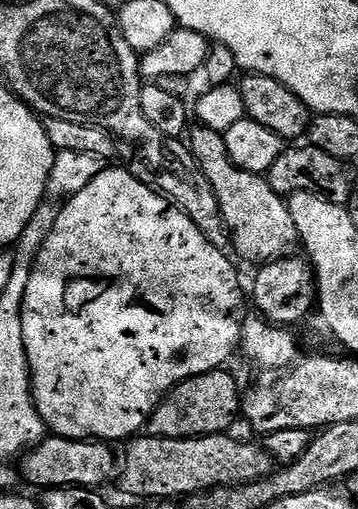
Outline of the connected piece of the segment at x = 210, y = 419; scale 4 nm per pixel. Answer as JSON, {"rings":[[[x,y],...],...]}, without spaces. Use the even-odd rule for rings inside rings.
{"rings":[[[228,369],[184,379],[161,399],[146,424],[147,434],[163,439],[197,439],[233,430],[232,422],[242,411],[242,390]]]}

